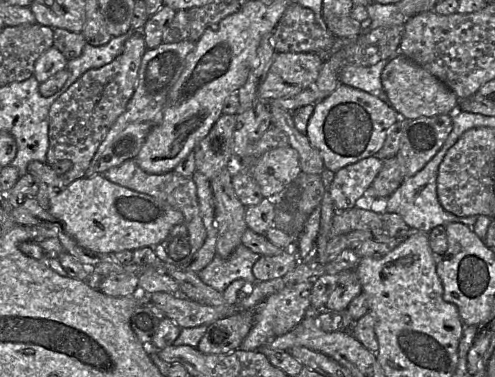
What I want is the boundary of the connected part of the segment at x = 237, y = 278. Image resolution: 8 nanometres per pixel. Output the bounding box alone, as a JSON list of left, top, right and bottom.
[199,244,261,304]

